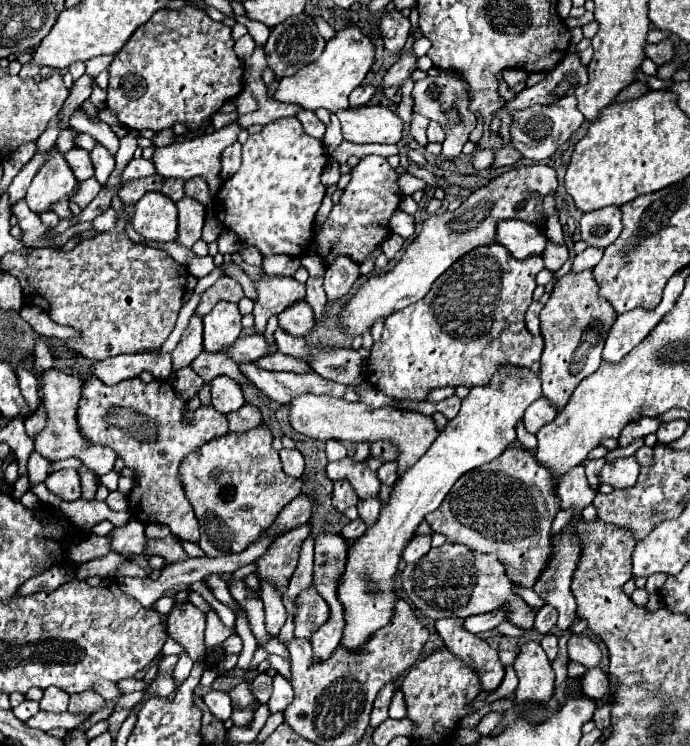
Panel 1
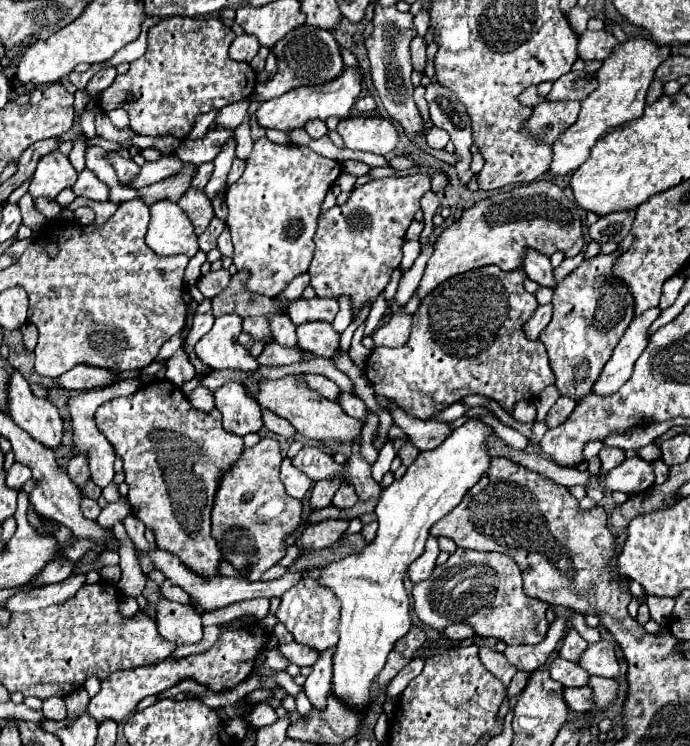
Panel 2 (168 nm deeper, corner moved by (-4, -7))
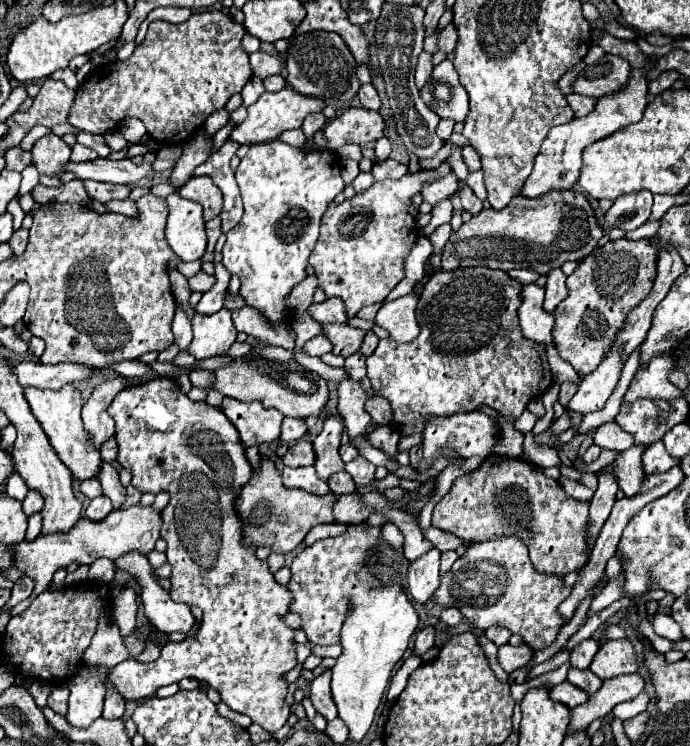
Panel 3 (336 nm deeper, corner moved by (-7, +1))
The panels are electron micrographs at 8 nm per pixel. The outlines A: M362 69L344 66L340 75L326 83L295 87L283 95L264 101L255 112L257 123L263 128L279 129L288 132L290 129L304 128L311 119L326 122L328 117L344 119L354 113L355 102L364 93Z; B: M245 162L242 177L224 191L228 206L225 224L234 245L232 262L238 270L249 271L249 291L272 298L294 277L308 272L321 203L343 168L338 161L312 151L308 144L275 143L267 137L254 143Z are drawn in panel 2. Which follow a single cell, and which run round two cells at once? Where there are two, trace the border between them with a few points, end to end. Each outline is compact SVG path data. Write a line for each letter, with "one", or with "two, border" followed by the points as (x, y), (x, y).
A: one
B: one

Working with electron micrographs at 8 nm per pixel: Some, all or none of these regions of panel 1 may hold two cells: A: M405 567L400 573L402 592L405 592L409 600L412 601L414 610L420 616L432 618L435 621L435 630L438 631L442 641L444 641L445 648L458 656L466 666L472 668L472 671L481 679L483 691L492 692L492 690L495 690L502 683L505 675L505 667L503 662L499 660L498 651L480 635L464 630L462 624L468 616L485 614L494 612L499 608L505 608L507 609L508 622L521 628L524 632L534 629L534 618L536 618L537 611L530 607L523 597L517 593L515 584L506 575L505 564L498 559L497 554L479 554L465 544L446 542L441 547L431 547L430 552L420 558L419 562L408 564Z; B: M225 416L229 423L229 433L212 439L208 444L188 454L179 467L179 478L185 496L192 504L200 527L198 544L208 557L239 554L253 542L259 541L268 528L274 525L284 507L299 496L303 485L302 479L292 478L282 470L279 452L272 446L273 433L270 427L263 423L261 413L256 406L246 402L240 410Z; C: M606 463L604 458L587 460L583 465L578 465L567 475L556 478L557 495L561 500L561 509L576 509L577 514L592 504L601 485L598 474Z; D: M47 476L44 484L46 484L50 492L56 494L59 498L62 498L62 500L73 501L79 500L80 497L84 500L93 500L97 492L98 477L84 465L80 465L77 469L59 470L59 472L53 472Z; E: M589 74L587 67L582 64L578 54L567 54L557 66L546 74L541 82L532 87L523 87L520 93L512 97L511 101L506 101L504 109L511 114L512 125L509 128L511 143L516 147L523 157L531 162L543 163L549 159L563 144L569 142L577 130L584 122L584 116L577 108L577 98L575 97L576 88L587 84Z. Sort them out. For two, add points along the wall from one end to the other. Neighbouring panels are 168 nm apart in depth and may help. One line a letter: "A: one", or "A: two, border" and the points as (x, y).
A: two, border (463, 619), (443, 617), (435, 621)
B: two, border (263, 423), (245, 431), (229, 432)
C: two, border (583, 465), (587, 481), (596, 489)
D: two, border (77, 469), (80, 483), (82, 496)
E: two, border (574, 95), (560, 97), (552, 103), (534, 103), (511, 114)

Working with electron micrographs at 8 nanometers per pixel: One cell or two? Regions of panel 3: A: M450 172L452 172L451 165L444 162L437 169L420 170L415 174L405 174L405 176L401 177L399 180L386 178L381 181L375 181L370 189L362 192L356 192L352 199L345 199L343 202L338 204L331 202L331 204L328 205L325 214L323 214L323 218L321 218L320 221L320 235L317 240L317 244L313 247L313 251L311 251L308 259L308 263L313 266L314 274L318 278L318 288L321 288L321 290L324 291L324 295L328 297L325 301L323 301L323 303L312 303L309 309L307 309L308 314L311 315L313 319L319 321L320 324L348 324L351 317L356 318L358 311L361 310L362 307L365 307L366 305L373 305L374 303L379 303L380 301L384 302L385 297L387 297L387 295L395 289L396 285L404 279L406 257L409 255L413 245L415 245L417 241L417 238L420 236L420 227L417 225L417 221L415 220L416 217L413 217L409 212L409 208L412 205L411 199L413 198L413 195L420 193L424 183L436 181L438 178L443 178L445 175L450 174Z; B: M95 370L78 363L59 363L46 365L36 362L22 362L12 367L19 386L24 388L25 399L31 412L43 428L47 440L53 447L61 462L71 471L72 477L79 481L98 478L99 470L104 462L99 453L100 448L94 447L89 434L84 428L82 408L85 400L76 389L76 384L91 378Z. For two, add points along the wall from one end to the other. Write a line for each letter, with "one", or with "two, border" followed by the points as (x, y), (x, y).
A: two, border (328, 298), (338, 297), (350, 317)
B: two, border (74, 385), (67, 383), (57, 389), (43, 389), (35, 386), (26, 386), (24, 388)

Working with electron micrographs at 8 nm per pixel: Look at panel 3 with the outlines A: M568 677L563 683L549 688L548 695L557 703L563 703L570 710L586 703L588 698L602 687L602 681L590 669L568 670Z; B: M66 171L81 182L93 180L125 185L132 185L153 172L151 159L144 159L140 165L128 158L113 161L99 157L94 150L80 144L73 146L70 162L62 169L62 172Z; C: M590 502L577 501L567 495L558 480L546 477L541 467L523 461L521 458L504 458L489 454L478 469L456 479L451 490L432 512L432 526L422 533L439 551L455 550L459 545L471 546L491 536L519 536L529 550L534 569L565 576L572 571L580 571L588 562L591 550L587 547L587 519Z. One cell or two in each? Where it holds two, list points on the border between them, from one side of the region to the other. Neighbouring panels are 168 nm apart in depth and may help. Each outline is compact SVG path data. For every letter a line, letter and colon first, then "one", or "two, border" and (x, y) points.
A: two, border (567, 680), (581, 689), (588, 697)
B: two, border (98, 156), (93, 160), (70, 162)
C: two, border (431, 526), (450, 532), (471, 543)

